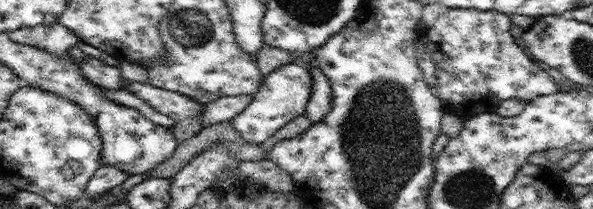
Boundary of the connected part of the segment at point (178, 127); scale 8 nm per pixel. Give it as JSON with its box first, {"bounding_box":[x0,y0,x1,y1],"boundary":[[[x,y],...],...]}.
{"bounding_box":[123,81,205,144],"boundary":[[[125,81],[123,87],[139,99],[144,99],[149,106],[161,114],[174,120],[175,126],[171,130],[178,144],[195,137],[195,134],[203,130],[202,112],[205,105],[181,93],[167,91],[150,83]]]}

